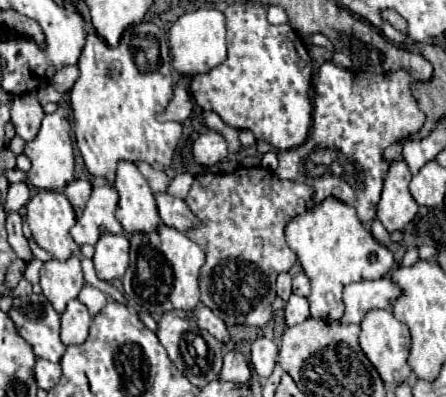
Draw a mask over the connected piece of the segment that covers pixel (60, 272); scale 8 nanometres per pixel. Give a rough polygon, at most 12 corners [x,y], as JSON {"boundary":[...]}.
{"boundary":[[79,258],[41,268],[45,298],[61,314],[85,284]]}

